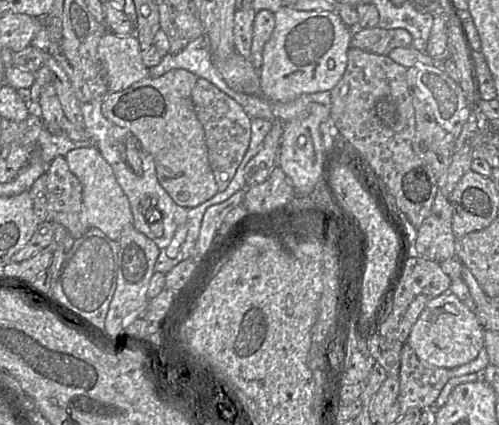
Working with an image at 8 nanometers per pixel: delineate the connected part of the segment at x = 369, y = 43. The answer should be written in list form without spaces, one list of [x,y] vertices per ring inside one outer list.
[[[357,28],[351,35],[351,48],[367,53],[387,55],[396,48],[404,48],[412,43],[411,34],[405,29]]]

